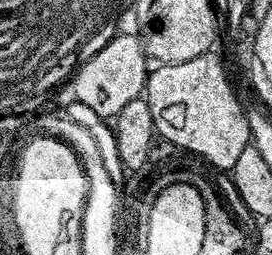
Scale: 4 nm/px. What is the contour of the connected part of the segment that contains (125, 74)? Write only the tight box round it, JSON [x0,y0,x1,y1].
[75,34,148,119]

